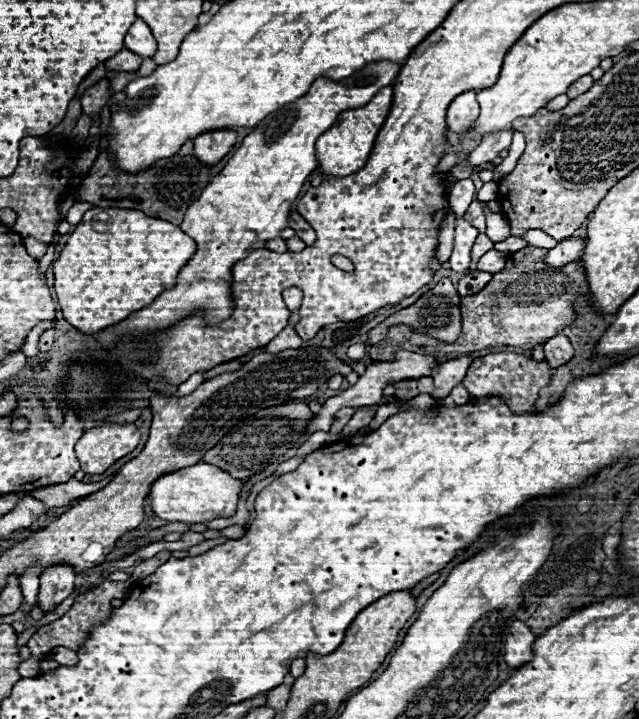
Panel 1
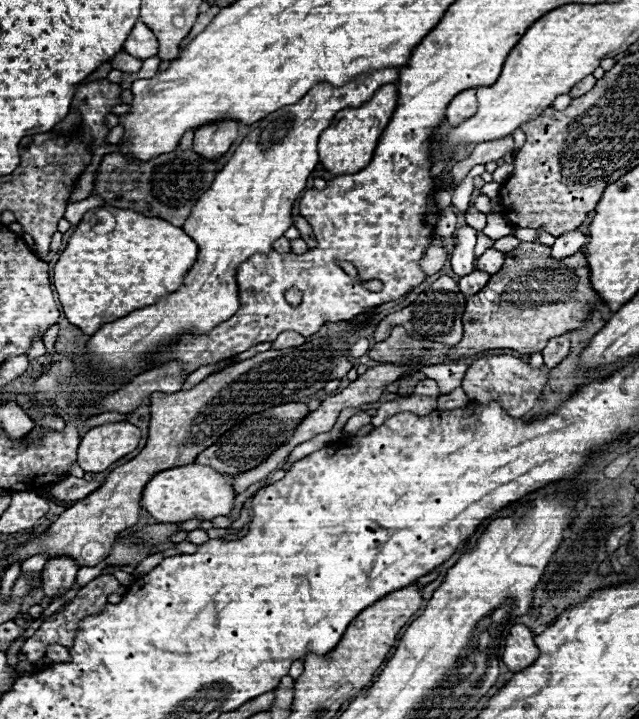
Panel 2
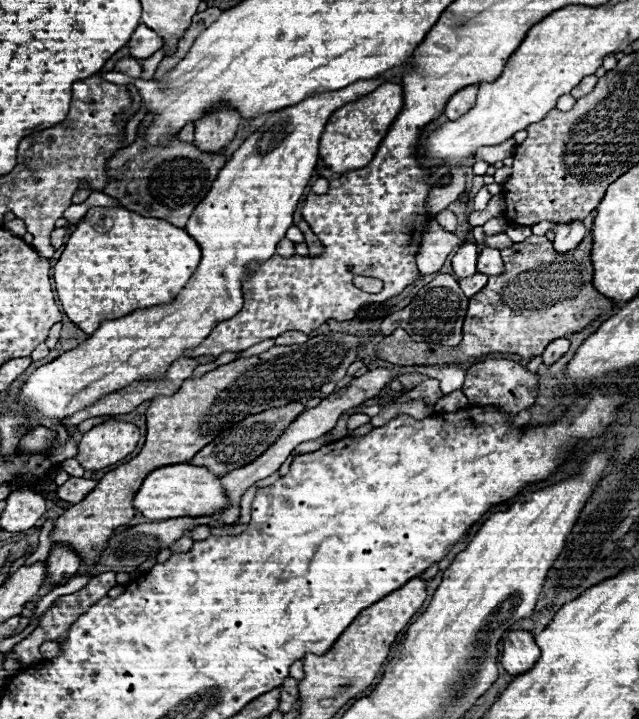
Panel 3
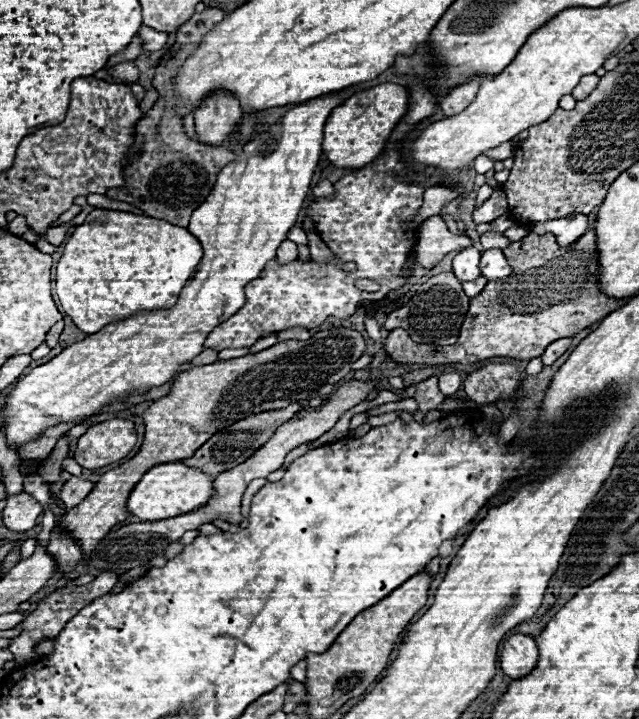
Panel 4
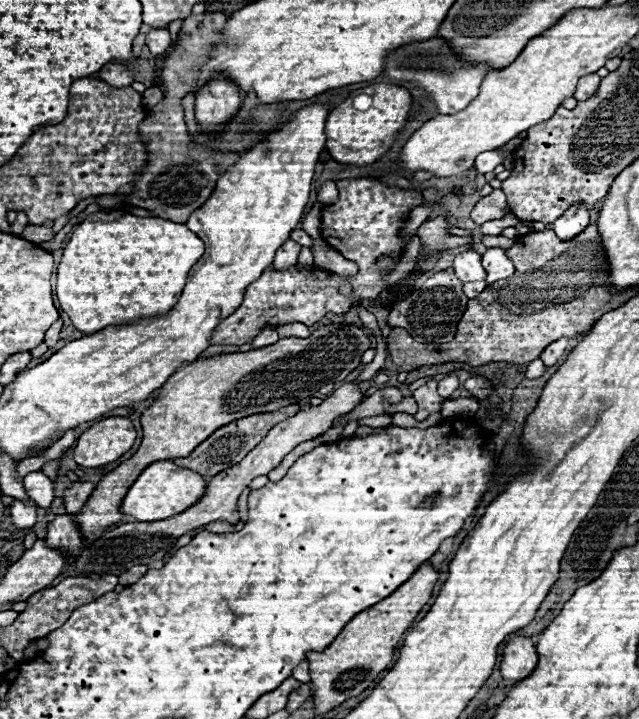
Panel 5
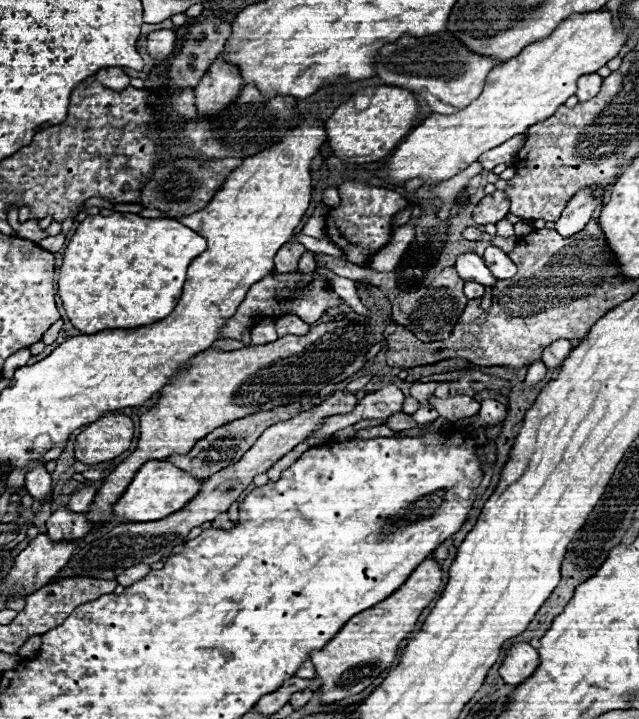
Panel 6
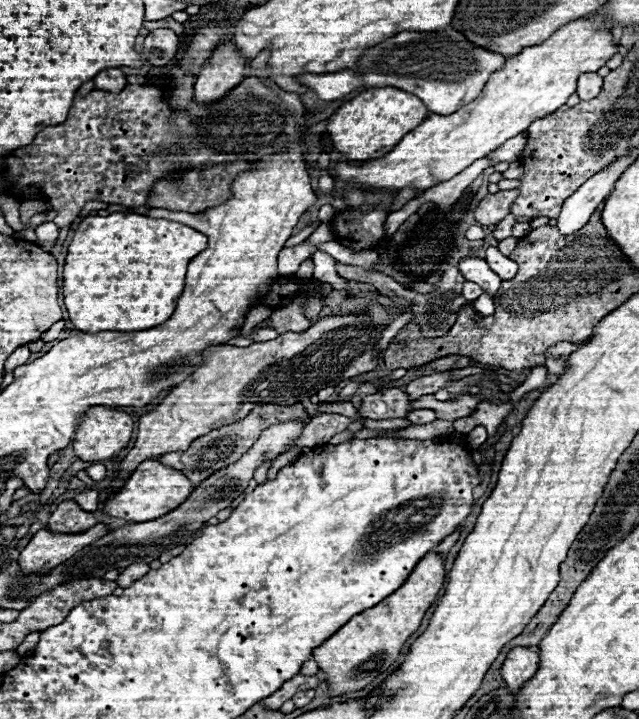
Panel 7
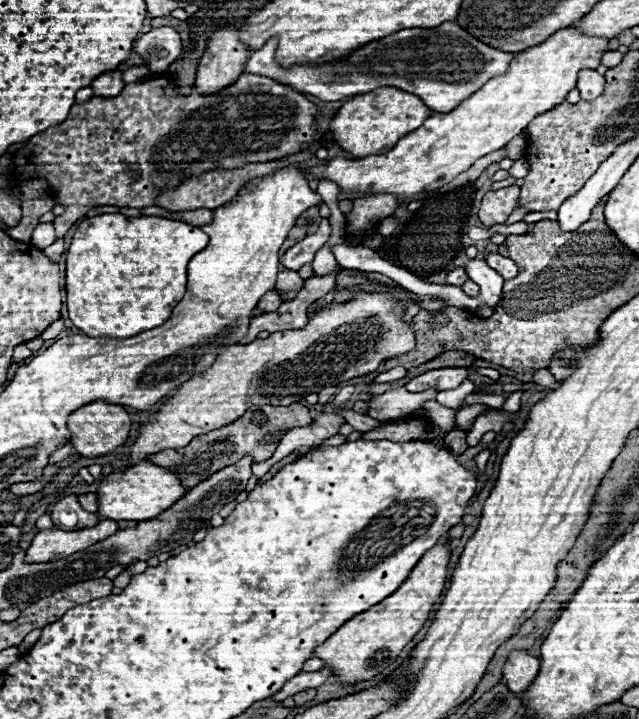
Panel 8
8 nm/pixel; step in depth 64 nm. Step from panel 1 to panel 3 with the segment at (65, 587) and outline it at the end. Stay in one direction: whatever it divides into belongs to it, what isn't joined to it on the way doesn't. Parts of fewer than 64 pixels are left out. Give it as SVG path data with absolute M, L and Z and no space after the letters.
M54 544L50 548L50 556L48 556L48 582L54 584L66 584L78 570L80 566L80 556L74 554L72 548L64 546L64 544Z

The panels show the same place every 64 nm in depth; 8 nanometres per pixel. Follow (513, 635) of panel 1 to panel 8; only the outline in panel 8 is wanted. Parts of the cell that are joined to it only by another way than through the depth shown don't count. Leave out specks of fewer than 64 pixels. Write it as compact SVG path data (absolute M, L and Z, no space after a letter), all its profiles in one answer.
M514 650L508 656L508 662L502 674L504 674L506 686L514 694L522 694L534 682L534 678L538 676L538 670L540 670L540 662L532 654L524 650Z

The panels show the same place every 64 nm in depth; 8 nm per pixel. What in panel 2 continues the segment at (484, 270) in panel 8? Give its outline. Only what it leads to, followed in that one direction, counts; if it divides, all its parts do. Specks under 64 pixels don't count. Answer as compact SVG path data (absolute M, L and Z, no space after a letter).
M468 226L460 228L456 248L450 256L452 270L458 276L466 276L466 274L474 272L474 244L476 244L476 230L468 228Z

